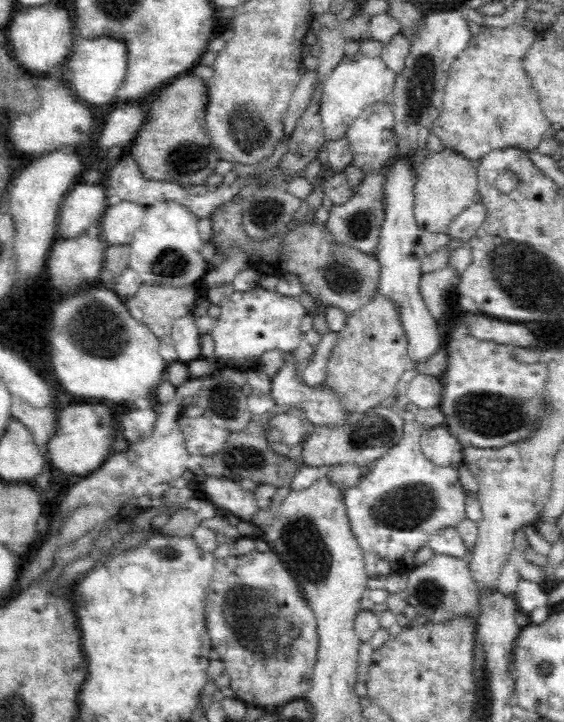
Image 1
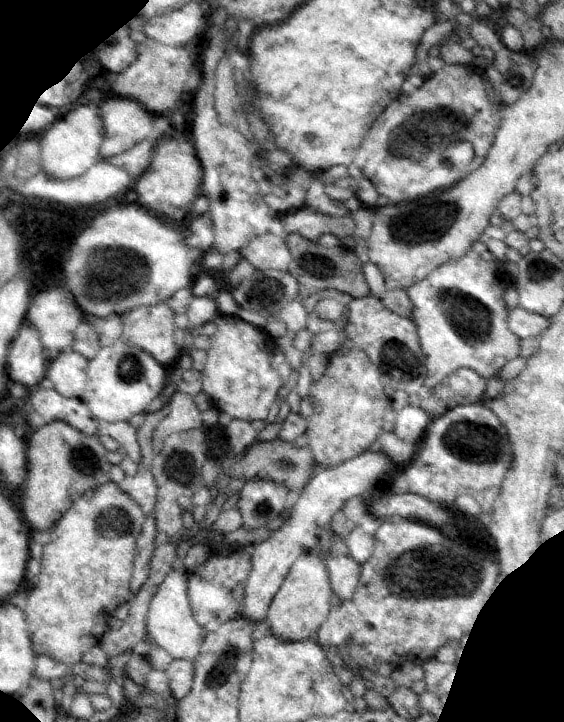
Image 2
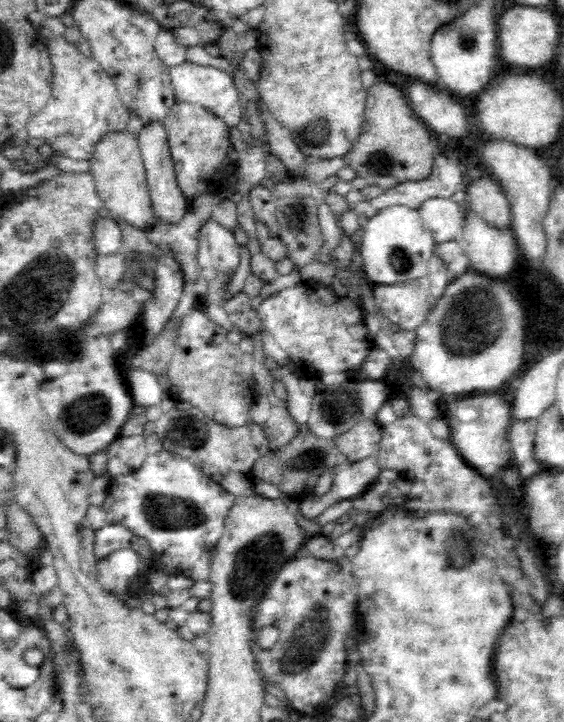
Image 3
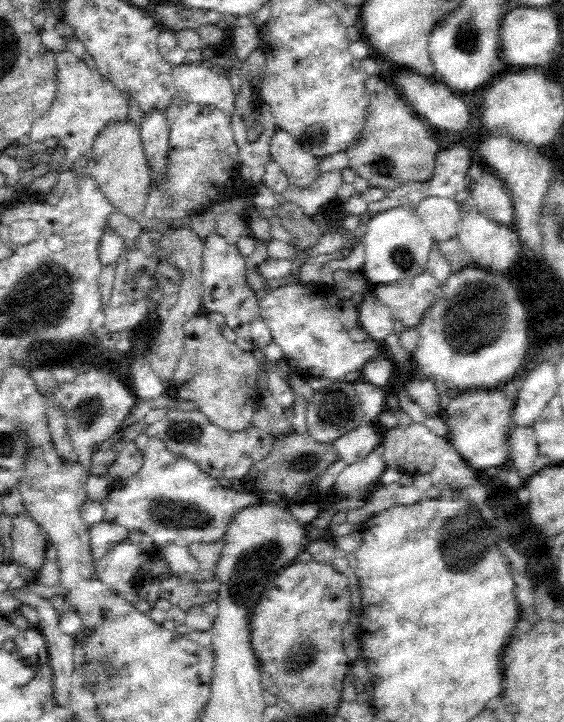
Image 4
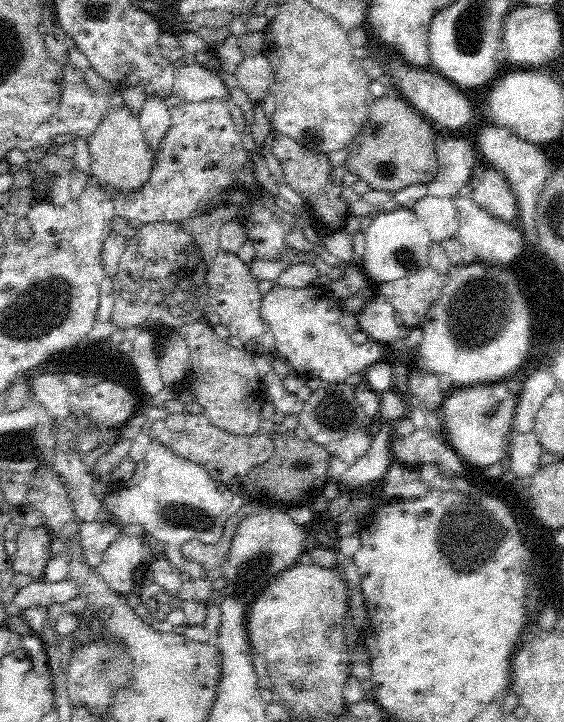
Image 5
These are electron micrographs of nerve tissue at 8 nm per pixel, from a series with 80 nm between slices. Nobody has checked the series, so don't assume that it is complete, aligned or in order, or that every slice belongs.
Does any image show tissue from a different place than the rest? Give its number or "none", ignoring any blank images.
none

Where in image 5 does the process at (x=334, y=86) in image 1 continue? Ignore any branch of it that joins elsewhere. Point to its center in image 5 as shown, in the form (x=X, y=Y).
(x=194, y=84)

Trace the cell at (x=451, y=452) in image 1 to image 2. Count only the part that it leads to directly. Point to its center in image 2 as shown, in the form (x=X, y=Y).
(x=463, y=386)

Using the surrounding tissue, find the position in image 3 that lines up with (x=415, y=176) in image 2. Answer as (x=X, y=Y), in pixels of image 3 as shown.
(x=291, y=588)

